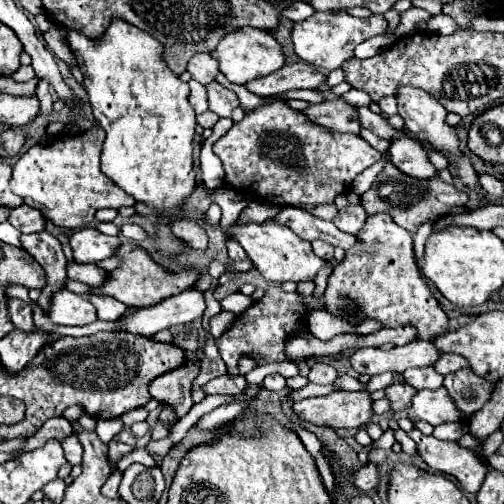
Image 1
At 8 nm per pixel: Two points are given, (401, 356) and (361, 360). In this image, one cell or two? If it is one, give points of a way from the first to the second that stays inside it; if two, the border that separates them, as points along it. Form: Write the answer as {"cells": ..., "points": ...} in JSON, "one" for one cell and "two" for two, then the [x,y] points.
{"cells":"one","points":[[381,358]]}

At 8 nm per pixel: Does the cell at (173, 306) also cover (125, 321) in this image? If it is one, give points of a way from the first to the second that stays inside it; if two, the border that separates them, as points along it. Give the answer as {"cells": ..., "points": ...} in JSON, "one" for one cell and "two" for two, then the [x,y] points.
{"cells":"one","points":[[150,321]]}

